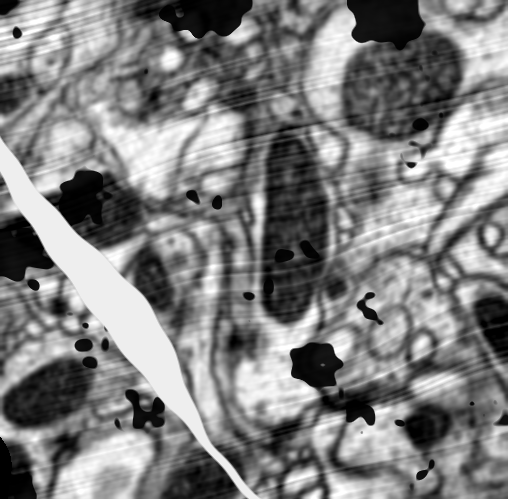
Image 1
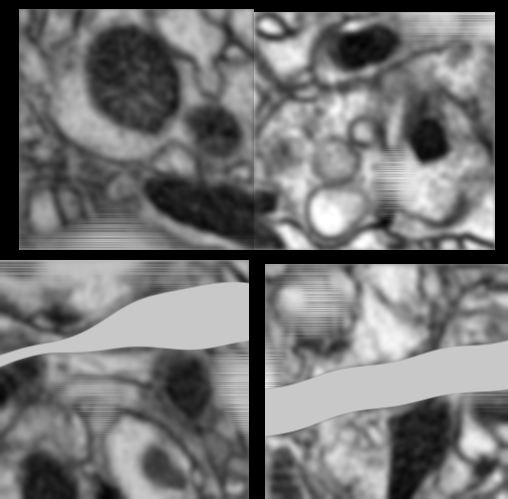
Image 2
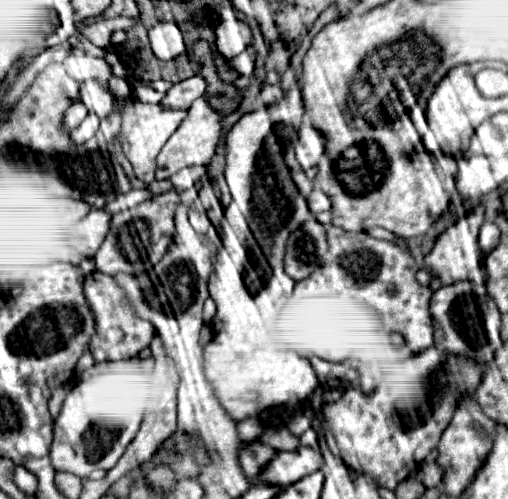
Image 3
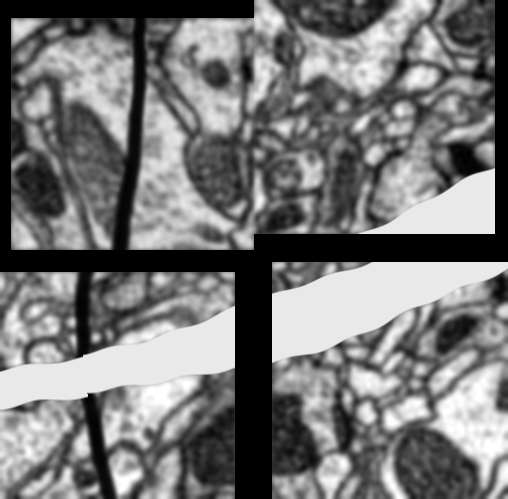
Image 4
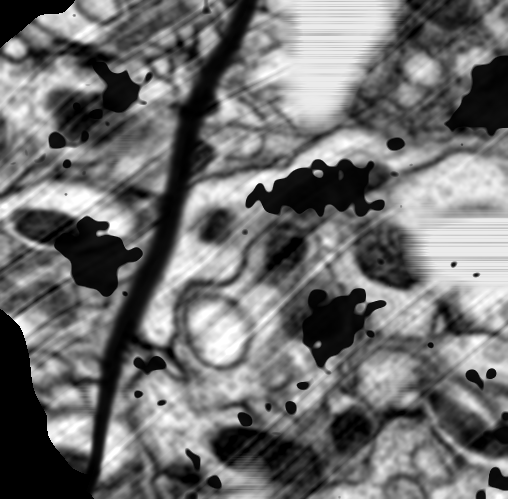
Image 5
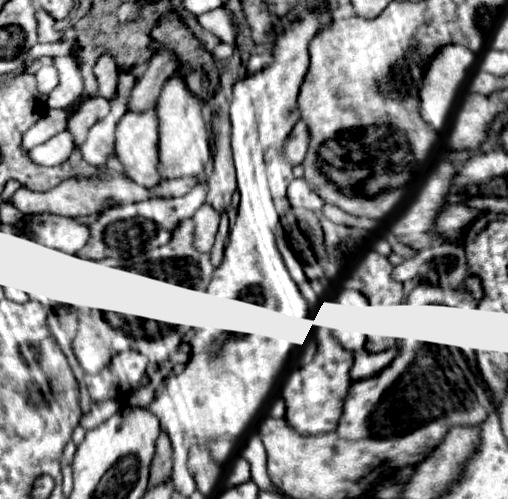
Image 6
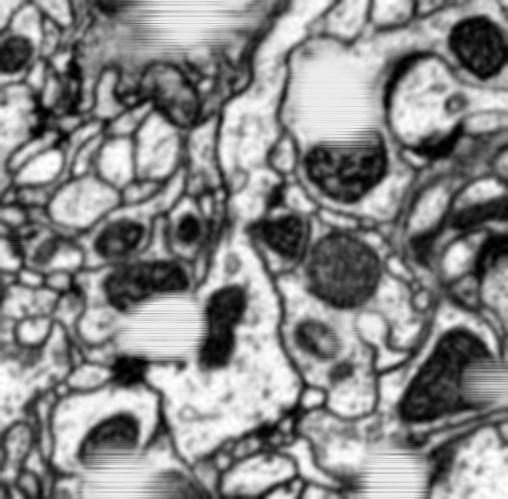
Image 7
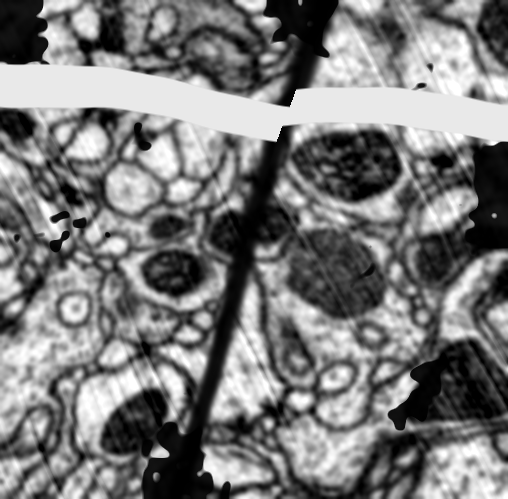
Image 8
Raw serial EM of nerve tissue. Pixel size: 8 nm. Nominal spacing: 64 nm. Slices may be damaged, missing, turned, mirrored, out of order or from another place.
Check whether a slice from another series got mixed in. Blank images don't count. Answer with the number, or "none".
4

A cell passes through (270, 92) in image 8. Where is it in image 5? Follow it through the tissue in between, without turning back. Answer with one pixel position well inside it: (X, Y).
(280, 146)

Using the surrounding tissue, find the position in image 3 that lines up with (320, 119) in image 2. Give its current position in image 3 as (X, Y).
(403, 299)

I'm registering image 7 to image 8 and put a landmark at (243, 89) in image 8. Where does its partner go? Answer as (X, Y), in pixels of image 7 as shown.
(183, 126)

